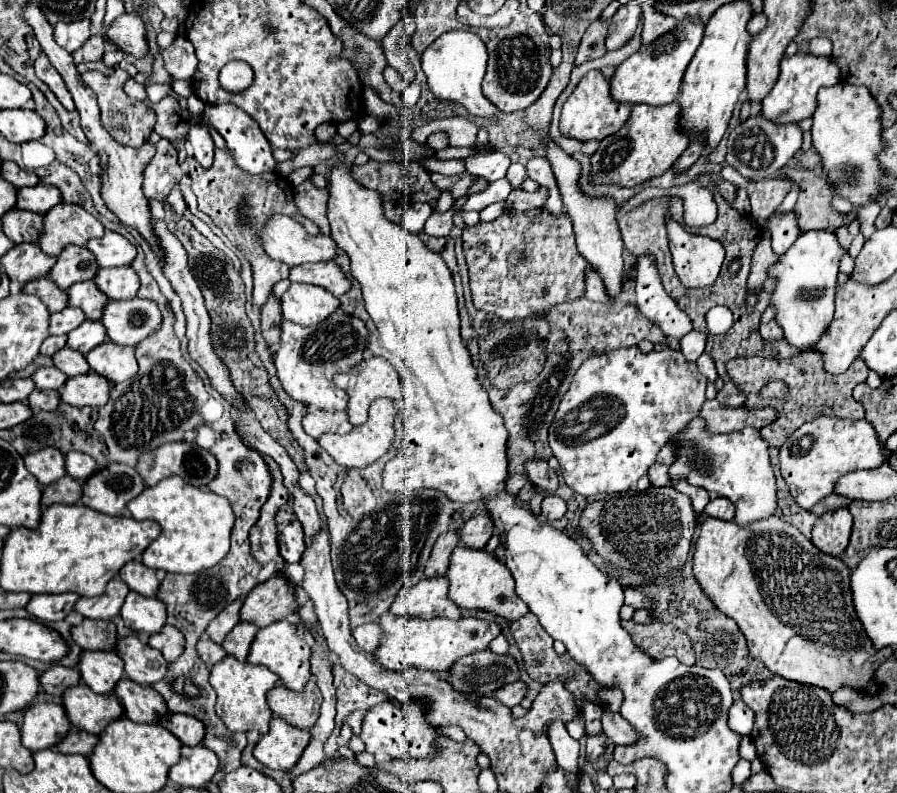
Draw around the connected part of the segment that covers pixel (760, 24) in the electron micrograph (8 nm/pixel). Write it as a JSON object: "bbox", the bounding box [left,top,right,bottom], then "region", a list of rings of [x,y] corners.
{"bbox":[747,11,767,35],"region":[[[763,11],[759,13],[759,15],[753,15],[753,19],[749,21],[749,25],[747,25],[747,29],[749,29],[749,33],[751,35],[757,35],[759,31],[763,31],[763,27],[767,25],[767,15],[763,15]]]}

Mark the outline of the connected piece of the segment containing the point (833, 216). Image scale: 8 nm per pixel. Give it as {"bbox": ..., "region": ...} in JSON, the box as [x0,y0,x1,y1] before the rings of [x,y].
{"bbox":[781,167,855,231],"region":[[[783,167],[781,177],[789,177],[801,185],[801,193],[795,205],[795,211],[801,213],[799,227],[801,231],[809,229],[837,229],[845,223],[855,221],[855,213],[839,213],[831,207],[833,193],[827,179],[807,169]]]}

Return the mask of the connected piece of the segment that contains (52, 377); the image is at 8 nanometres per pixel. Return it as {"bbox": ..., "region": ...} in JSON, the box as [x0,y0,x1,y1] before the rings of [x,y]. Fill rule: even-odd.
{"bbox":[31,367,67,389],"region":[[[45,367],[39,369],[31,379],[35,379],[37,389],[61,389],[63,383],[67,381],[67,375],[63,375],[63,371],[59,371],[57,367]]]}

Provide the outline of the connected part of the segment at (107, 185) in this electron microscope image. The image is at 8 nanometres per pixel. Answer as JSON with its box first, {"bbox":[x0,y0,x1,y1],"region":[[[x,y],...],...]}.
{"bbox":[23,3,161,253],"region":[[[29,3],[23,7],[23,19],[27,23],[31,23],[33,31],[35,31],[35,37],[43,49],[43,53],[49,57],[51,65],[59,71],[59,75],[63,77],[69,93],[73,95],[73,101],[77,105],[77,111],[81,115],[81,127],[87,135],[87,139],[91,141],[91,145],[95,145],[99,157],[101,157],[101,167],[103,167],[103,185],[101,185],[101,197],[105,201],[105,205],[119,217],[121,223],[129,225],[129,227],[135,227],[145,239],[149,245],[153,245],[153,251],[155,253],[161,253],[159,247],[157,247],[157,239],[153,235],[153,227],[151,227],[151,213],[149,213],[149,203],[143,195],[143,171],[147,167],[147,163],[151,161],[151,157],[155,155],[155,147],[149,145],[149,143],[143,143],[143,147],[139,149],[131,149],[127,145],[119,145],[115,143],[115,139],[111,139],[111,135],[103,129],[101,125],[101,119],[99,119],[99,103],[95,99],[95,93],[85,87],[85,83],[79,79],[79,71],[73,63],[73,57],[69,51],[63,51],[63,47],[59,47],[53,39],[53,25],[47,23],[45,15],[41,13],[41,9],[35,5],[35,3]]]}

